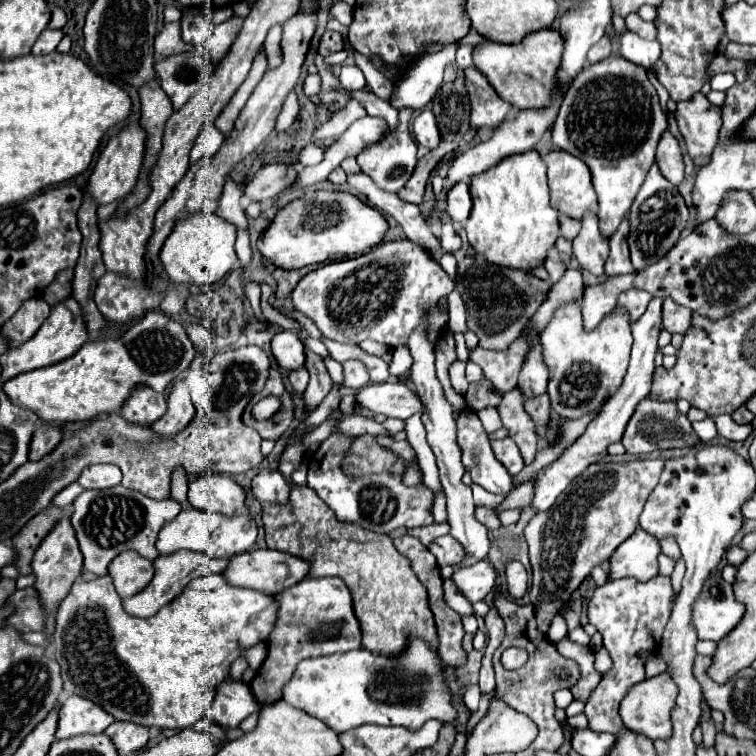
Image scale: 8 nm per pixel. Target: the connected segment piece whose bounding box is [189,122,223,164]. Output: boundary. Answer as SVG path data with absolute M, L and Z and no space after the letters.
M207 122L191 148L190 164L203 160L203 156L215 154L221 148L221 144L223 144L223 134L217 130L217 126L213 122Z

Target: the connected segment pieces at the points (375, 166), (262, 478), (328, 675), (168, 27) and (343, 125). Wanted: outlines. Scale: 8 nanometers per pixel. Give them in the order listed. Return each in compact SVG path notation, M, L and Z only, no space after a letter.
M401 110L399 112L399 126L393 130L393 132L387 132L385 138L367 148L365 152L361 152L357 156L357 162L361 166L361 170L379 186L383 188L385 192L399 192L405 182L411 178L413 170L415 170L415 164L417 164L417 144L413 142L411 134L409 134L409 120L411 120L411 110Z
M259 470L251 482L251 490L261 504L285 504L289 498L289 482L279 470Z
M415 638L399 658L375 656L363 648L345 654L317 656L297 666L293 678L283 686L283 700L323 720L337 734L363 724L419 730L429 718L441 722L451 722L455 718L455 710L449 704L451 690L439 666L439 656L429 650L423 640Z
M165 22L163 30L155 38L155 60L185 52L185 48L191 50L191 46L181 40L181 22Z
M353 98L345 108L337 110L327 124L319 126L319 128L315 130L315 134L313 134L313 138L315 138L317 142L335 140L337 136L341 136L341 134L347 130L347 126L349 126L351 122L355 122L355 120L361 118L361 116L365 116L365 110L363 110L361 104Z

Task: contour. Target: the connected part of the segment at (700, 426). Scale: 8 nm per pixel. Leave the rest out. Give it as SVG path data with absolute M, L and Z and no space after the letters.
M710 417L701 420L701 422L693 422L693 428L697 432L697 436L703 442L711 442L717 436L717 428L715 422Z

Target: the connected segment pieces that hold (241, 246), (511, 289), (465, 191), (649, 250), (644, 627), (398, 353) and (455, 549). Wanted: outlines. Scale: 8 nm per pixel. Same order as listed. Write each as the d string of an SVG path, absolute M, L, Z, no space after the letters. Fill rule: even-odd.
M237 228L235 252L237 252L241 264L247 264L251 260L251 248L249 248L249 232L247 232L247 228Z
M465 256L457 264L457 286L467 308L467 328L479 336L479 346L505 350L515 340L547 298L549 282L527 272L485 262L481 256ZM465 268L465 270L463 270Z
M469 180L457 182L447 194L447 212L453 222L465 222L471 214L471 194Z
M653 164L629 214L629 224L631 224L629 250L631 250L631 262L635 270L643 270L649 264L655 264L655 260L661 260L663 256L667 256L667 252L675 246L681 232L685 230L687 222L689 222L689 210L685 206L683 196L679 194L677 186L665 180L657 164Z
M657 574L647 582L637 582L633 578L613 580L599 586L589 600L589 622L603 636L603 646L607 648L613 666L603 674L595 692L591 692L585 702L585 714L589 718L589 728L595 732L619 734L623 722L619 720L619 702L625 692L645 678L645 660L651 652L657 652L663 628L671 614L671 578Z
M397 348L393 354L393 360L389 362L389 372L391 376L399 376L399 374L407 374L411 368L411 354L407 348Z
M451 534L433 540L429 552L437 558L439 566L457 566L459 560L463 560L463 546Z

